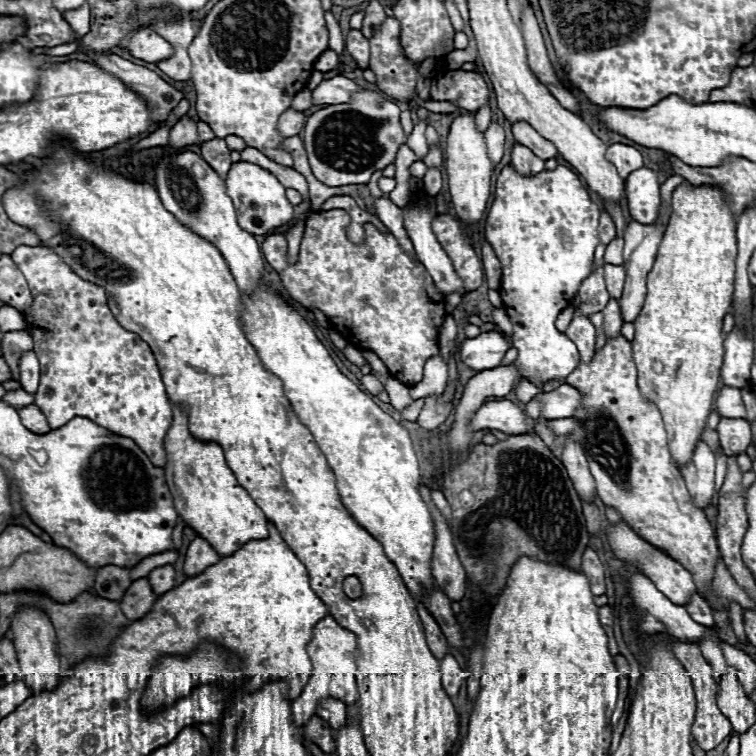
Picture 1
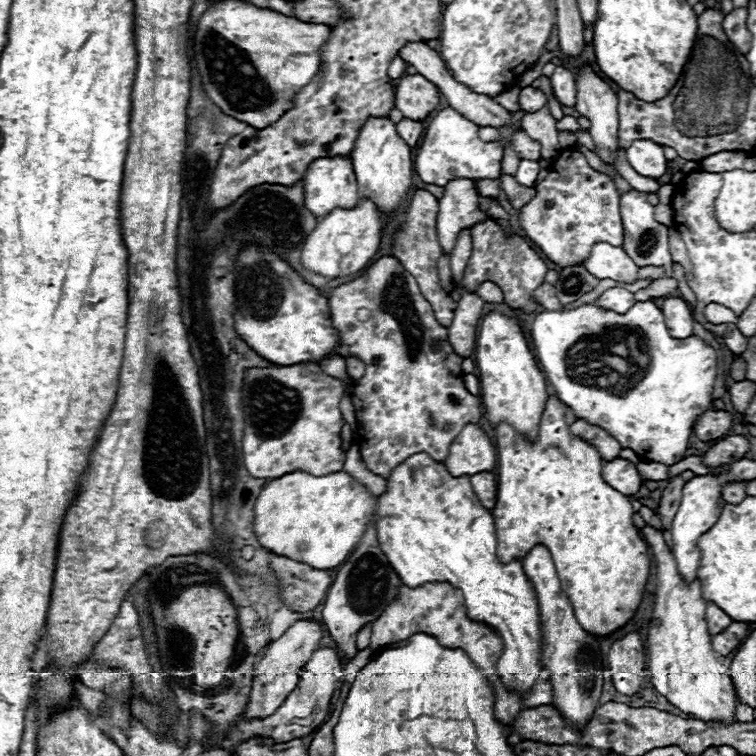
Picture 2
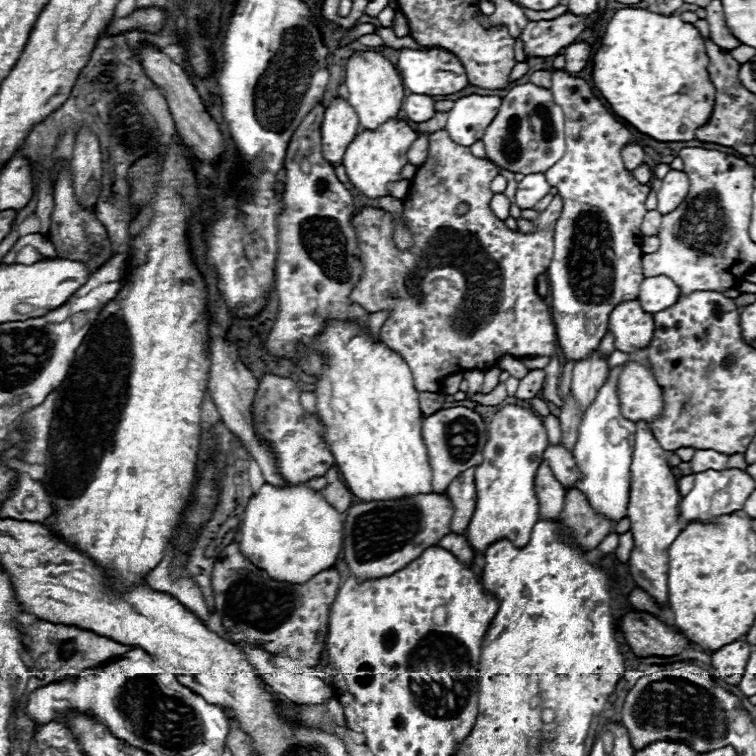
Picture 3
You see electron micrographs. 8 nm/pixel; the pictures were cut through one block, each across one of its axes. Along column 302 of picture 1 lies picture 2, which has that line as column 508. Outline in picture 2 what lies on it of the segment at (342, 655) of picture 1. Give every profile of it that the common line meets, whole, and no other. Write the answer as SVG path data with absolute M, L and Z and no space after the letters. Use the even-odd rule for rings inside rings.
M430 582L430 584L422 584L418 588L408 588L408 586L400 586L400 596L398 600L392 600L380 618L376 618L372 622L372 640L370 640L370 648L374 652L390 646L390 644L396 644L400 640L408 640L410 636L418 634L418 632L424 632L428 636L434 636L438 640L440 646L444 648L460 648L466 652L466 656L470 658L472 666L482 670L486 674L486 678L492 682L494 686L494 694L496 694L496 700L494 700L494 714L496 718L510 726L516 718L516 714L522 710L520 706L520 696L514 692L514 690L508 690L502 680L500 680L500 674L496 670L496 662L500 660L502 652L504 652L504 644L502 644L502 638L500 634L482 624L482 622L474 622L468 618L466 614L466 606L464 606L464 596L458 588L450 586L448 582Z

